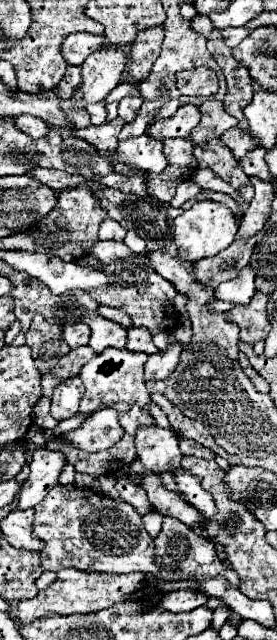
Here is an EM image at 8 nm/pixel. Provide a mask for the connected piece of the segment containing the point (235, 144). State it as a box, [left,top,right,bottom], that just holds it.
[221,127,261,161]

